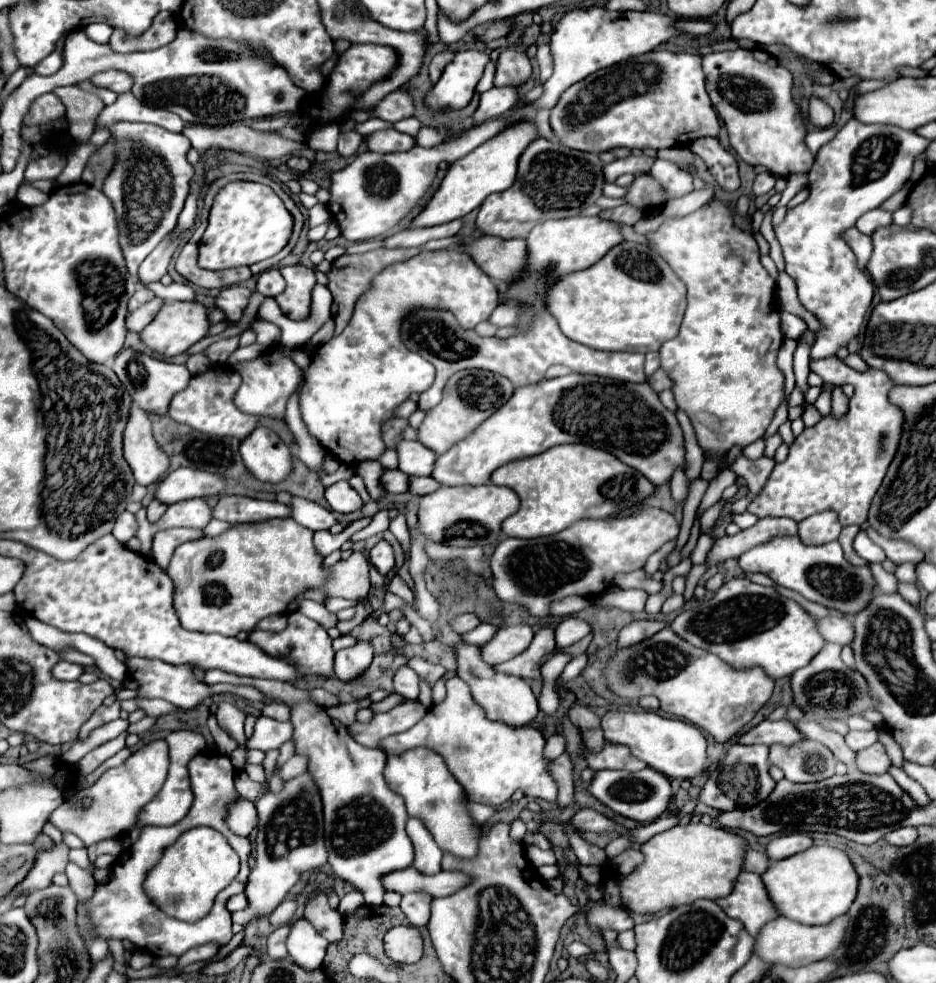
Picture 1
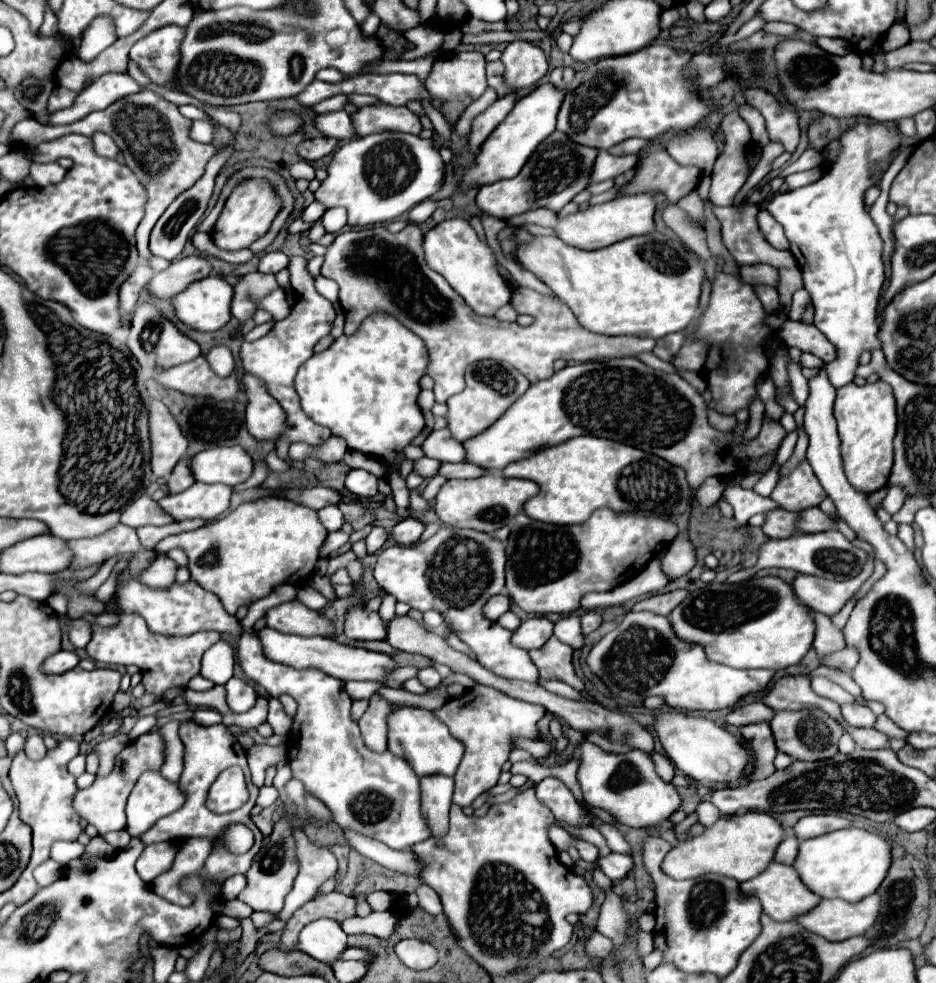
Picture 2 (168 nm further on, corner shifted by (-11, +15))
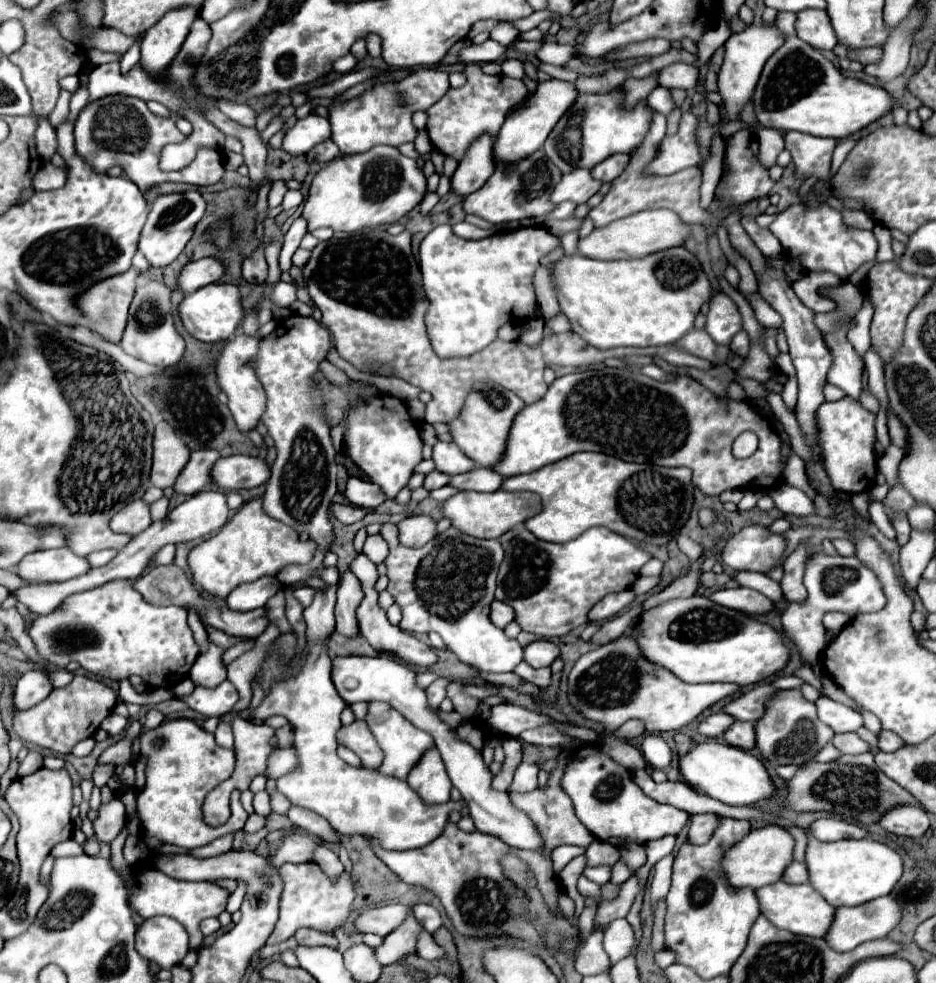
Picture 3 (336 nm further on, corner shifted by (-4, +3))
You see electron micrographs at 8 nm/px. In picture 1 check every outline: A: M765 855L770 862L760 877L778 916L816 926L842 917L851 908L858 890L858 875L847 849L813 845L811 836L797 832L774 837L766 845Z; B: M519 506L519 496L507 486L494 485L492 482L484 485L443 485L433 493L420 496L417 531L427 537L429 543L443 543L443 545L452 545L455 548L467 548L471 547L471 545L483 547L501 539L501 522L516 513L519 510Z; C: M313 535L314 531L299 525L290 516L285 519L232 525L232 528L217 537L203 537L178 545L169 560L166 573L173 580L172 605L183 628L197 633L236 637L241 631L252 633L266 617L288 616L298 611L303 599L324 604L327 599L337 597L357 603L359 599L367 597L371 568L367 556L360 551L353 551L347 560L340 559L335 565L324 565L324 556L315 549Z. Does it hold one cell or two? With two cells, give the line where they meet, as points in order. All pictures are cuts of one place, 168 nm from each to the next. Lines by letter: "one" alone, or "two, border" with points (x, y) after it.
A: two, border (813, 845), (785, 858), (770, 860)
B: one
C: one

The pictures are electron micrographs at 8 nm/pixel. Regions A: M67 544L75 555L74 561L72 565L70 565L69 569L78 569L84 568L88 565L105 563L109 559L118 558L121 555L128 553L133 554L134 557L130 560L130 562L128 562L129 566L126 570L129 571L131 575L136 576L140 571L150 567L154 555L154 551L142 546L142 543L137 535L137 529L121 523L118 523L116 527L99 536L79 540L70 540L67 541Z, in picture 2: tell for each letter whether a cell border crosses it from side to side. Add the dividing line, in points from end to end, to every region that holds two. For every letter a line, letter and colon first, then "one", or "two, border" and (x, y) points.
A: one

